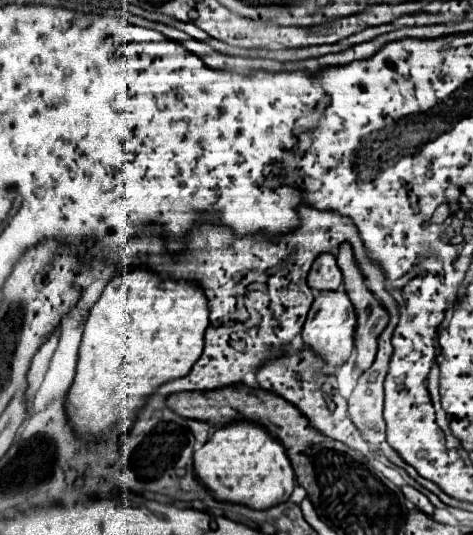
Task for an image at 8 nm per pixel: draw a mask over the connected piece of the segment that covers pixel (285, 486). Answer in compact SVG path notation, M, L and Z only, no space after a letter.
M234 422L218 428L212 438L194 452L194 476L218 502L244 504L252 510L266 510L286 502L296 486L282 444L262 426L250 422Z

